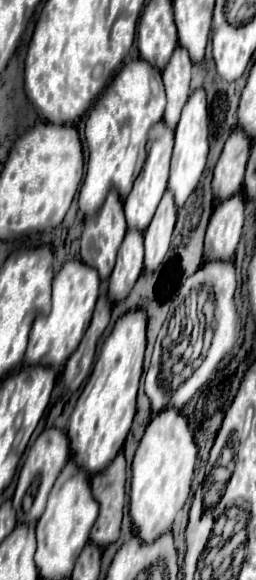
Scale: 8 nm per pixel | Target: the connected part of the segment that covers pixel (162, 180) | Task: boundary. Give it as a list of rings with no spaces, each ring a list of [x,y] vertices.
[[[158,122],[152,132],[150,132],[150,142],[148,142],[148,158],[146,164],[140,172],[140,176],[134,182],[134,188],[130,196],[124,202],[124,212],[128,226],[132,230],[144,232],[148,228],[148,222],[152,222],[152,214],[156,212],[156,206],[160,204],[160,198],[166,192],[168,186],[168,170],[170,170],[170,158],[172,158],[172,148],[174,148],[174,130],[164,126],[164,122]]]

